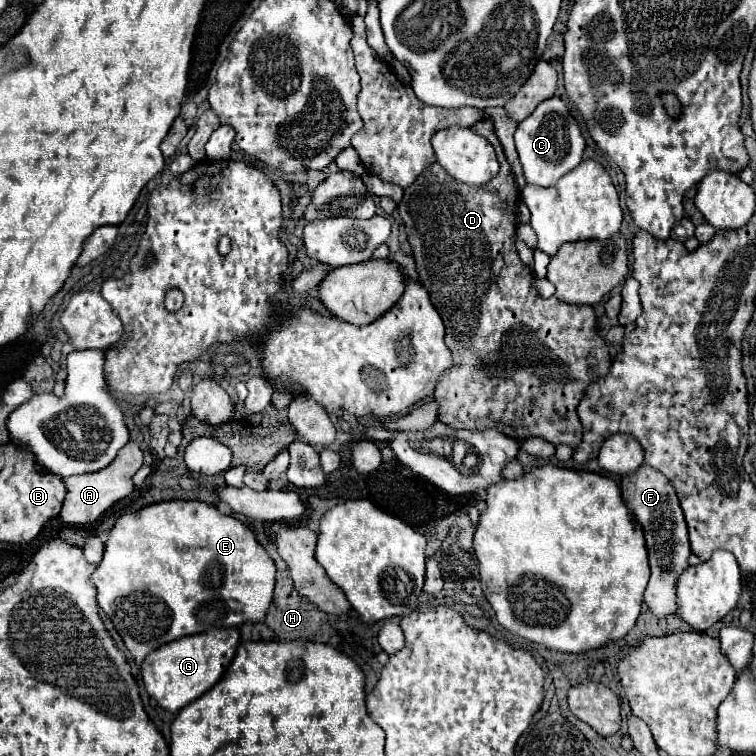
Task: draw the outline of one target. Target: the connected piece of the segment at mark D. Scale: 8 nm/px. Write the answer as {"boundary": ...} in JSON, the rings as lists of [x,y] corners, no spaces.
{"boundary":[[[480,119],[478,123],[472,125],[472,131],[482,135],[482,137],[486,137],[490,141],[490,145],[494,145],[496,157],[498,157],[498,163],[500,163],[498,175],[492,177],[492,181],[488,181],[486,185],[482,185],[482,189],[488,191],[488,193],[472,193],[472,185],[464,185],[464,183],[452,181],[452,177],[446,173],[446,169],[440,163],[432,163],[426,171],[422,171],[418,175],[418,179],[410,187],[404,189],[404,197],[398,203],[398,213],[400,213],[402,221],[404,221],[408,243],[412,245],[412,255],[414,255],[414,261],[416,261],[416,271],[418,271],[420,283],[426,287],[434,307],[440,311],[440,317],[442,317],[442,321],[446,325],[446,345],[452,351],[452,359],[454,359],[452,367],[442,373],[442,377],[438,379],[436,389],[434,389],[434,399],[440,403],[438,419],[444,421],[446,425],[450,425],[452,429],[500,429],[502,433],[506,433],[508,437],[514,437],[518,441],[528,439],[528,437],[542,437],[542,439],[546,439],[546,441],[550,441],[554,445],[562,445],[564,443],[564,445],[570,445],[570,447],[576,449],[580,445],[580,441],[582,441],[582,425],[580,425],[576,407],[578,407],[578,403],[582,399],[582,393],[584,393],[586,385],[590,381],[594,381],[596,377],[608,373],[610,363],[612,363],[610,349],[604,343],[604,339],[598,335],[596,315],[594,315],[594,309],[590,305],[572,305],[572,303],[560,301],[556,297],[542,299],[538,295],[538,291],[536,291],[536,287],[532,283],[532,279],[534,279],[532,271],[522,263],[522,259],[518,257],[516,247],[514,247],[514,231],[516,231],[514,205],[518,203],[518,189],[516,189],[514,175],[510,171],[510,165],[506,161],[506,155],[502,151],[502,145],[500,145],[500,141],[496,137],[494,123],[488,121],[488,119]]]}

